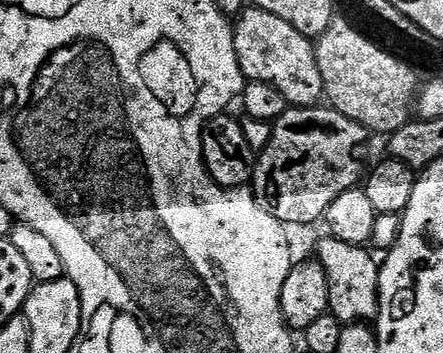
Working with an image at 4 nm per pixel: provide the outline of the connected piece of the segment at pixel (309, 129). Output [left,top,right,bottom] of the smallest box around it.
[251,105,365,227]

